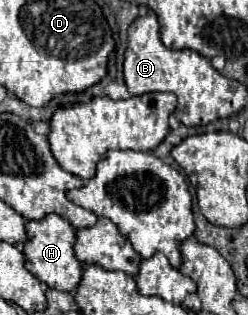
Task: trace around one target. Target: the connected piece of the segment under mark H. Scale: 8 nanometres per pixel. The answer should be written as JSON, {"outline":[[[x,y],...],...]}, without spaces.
{"outline":[[[47,214],[41,220],[25,222],[25,232],[27,232],[27,240],[23,242],[25,268],[49,288],[63,292],[73,292],[81,282],[81,262],[77,262],[73,254],[73,230],[75,228],[57,214]]]}

